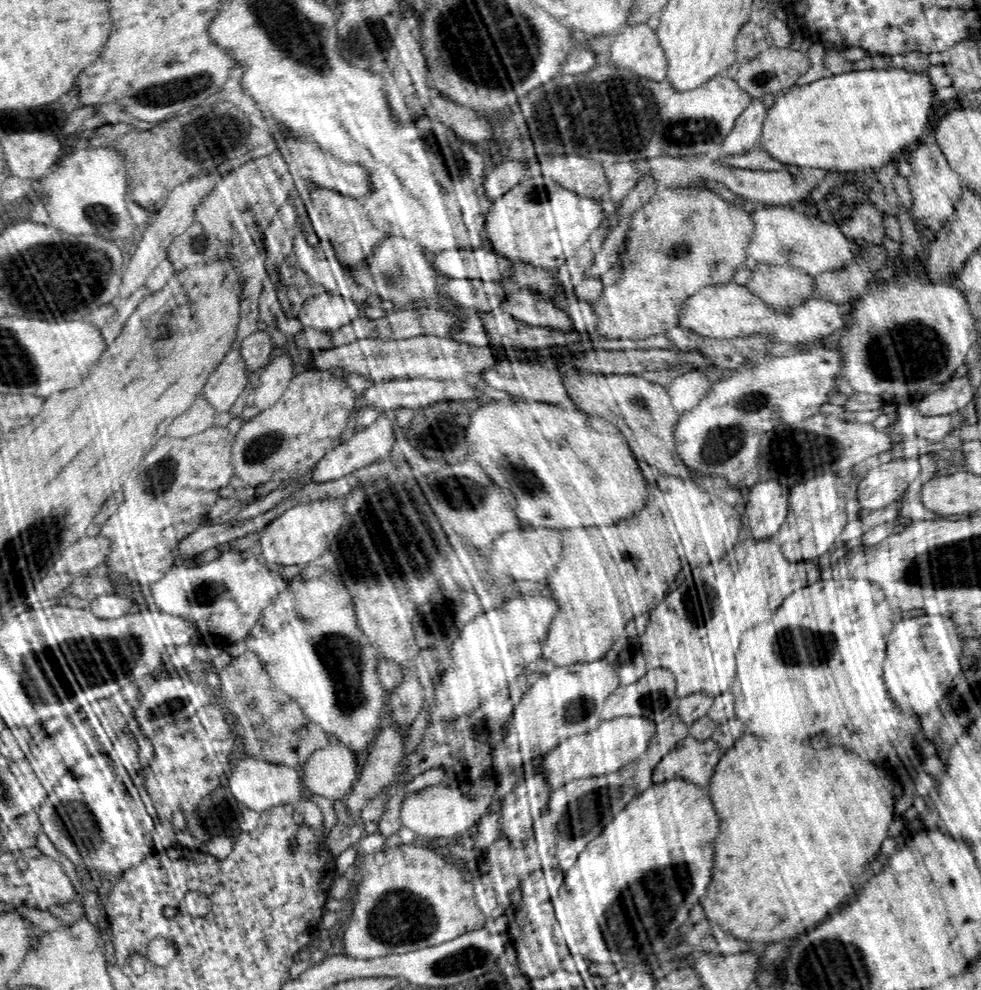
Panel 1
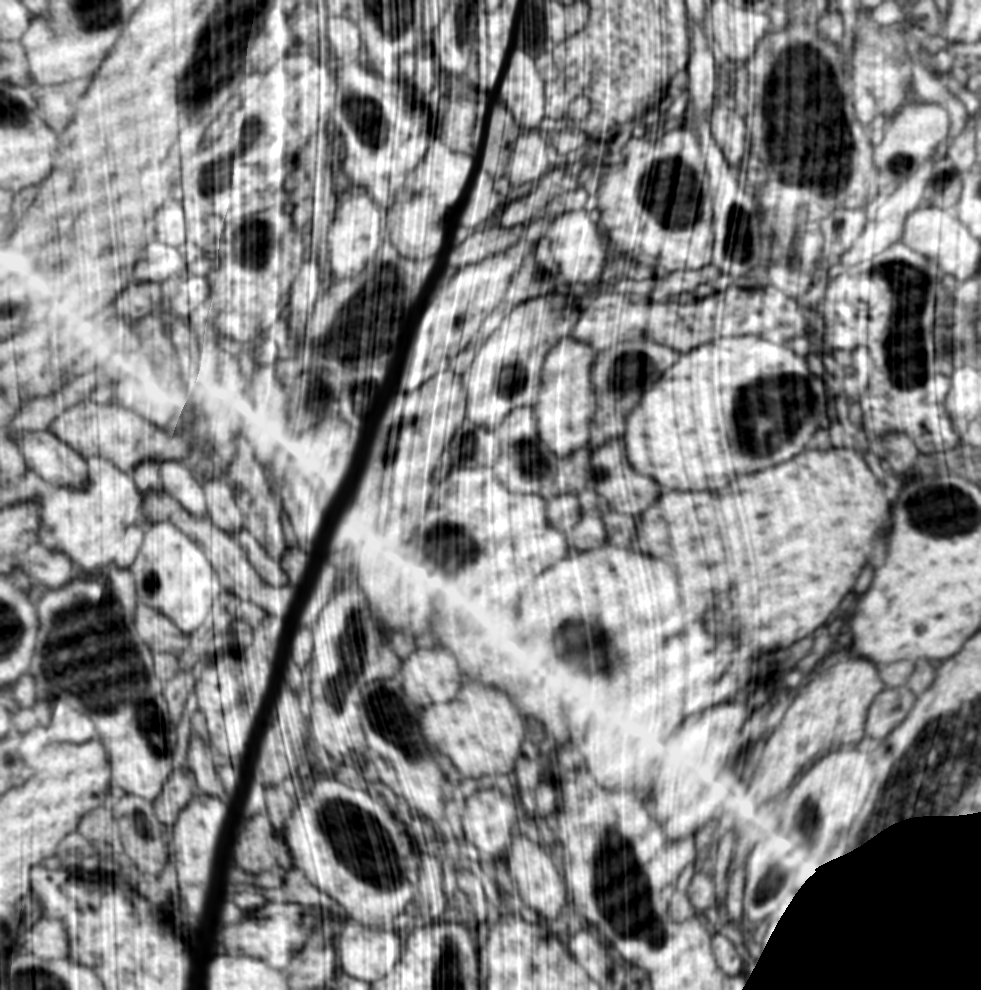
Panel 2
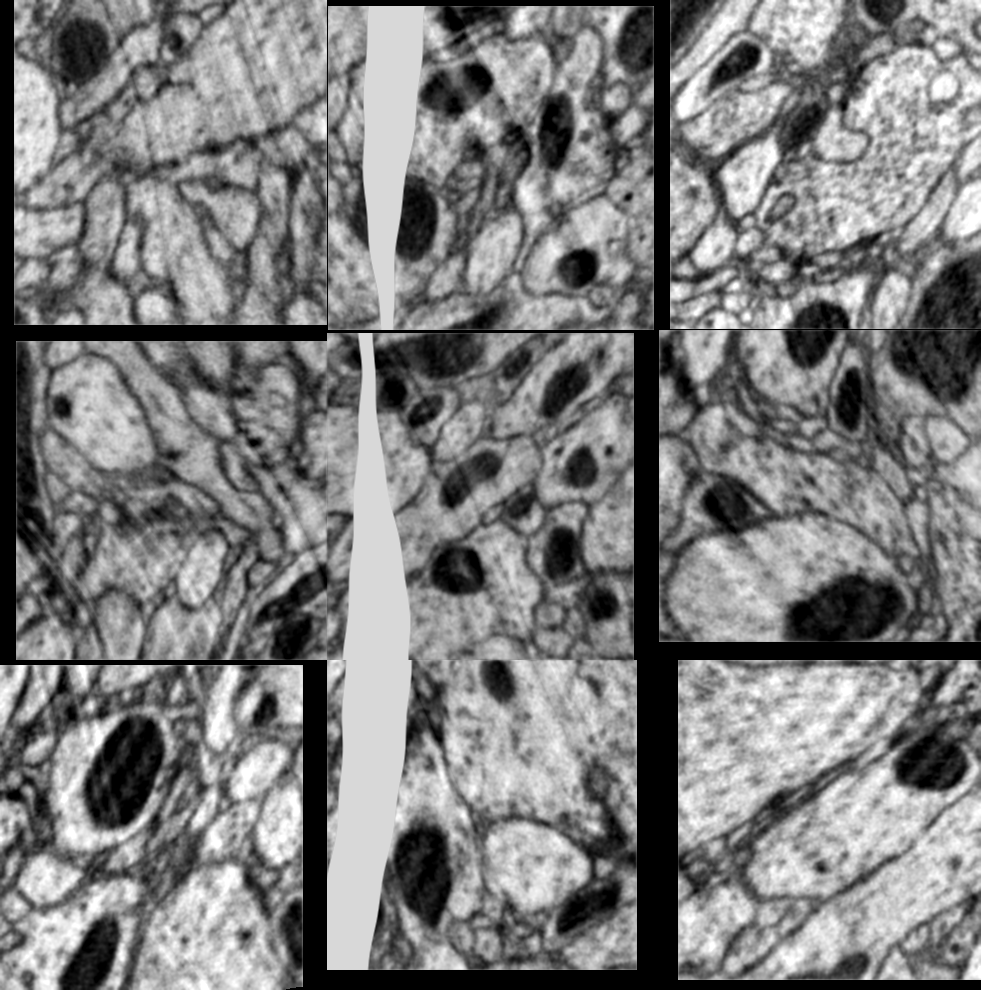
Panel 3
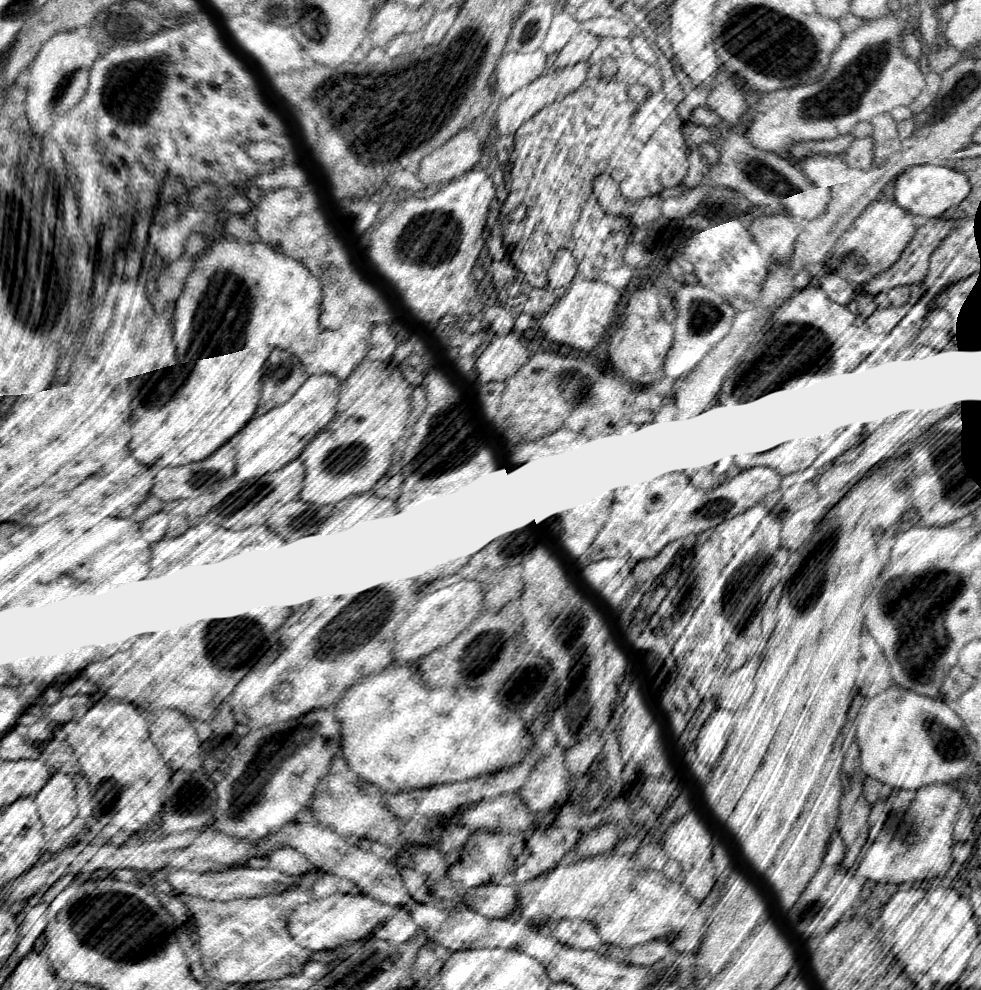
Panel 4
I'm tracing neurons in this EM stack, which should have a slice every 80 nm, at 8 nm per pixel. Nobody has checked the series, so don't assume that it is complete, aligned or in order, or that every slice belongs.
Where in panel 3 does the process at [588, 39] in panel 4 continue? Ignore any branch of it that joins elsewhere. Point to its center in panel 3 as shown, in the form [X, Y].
[975, 152]

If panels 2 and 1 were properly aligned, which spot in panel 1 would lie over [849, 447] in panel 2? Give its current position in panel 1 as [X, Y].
[716, 932]

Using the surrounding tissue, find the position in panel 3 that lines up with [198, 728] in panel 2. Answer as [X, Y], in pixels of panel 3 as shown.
[81, 561]

